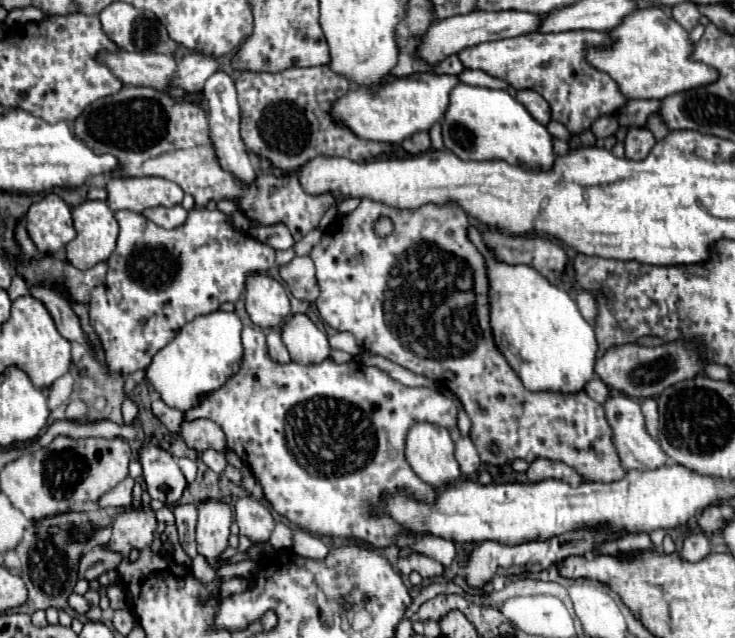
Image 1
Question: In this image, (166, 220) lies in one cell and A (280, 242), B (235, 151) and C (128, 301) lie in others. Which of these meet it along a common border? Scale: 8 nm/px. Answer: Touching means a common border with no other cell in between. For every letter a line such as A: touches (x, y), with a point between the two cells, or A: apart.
A: apart
B: apart
C: touches (164, 227)

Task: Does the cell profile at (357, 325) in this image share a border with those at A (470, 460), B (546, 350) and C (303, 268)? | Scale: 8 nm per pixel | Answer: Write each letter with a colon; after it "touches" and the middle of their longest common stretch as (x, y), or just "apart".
A: touches (476, 448)
B: touches (493, 334)
C: touches (315, 277)

